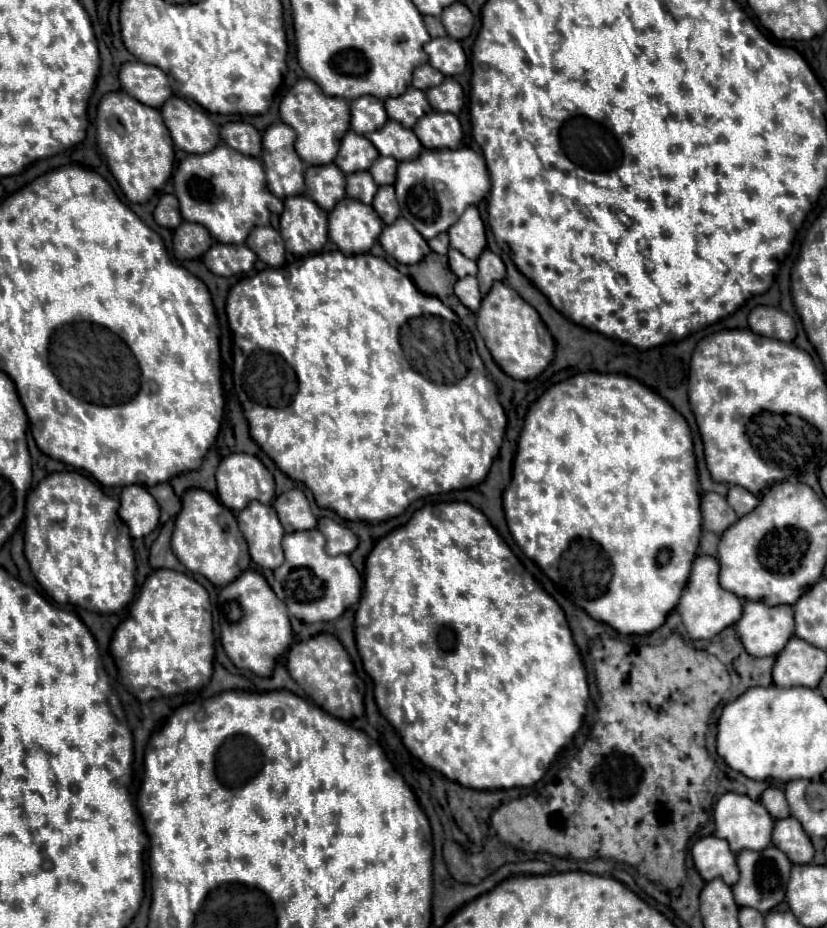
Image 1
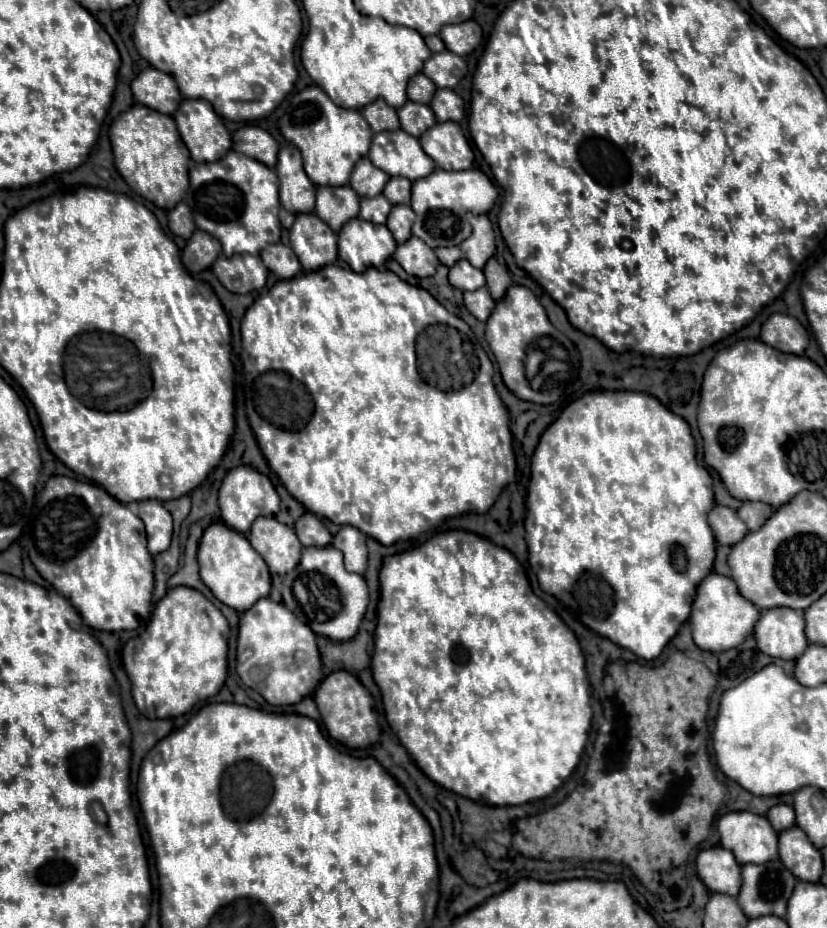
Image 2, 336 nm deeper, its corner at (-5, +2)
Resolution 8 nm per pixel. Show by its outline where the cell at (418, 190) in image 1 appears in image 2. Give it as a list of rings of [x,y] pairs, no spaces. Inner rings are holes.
[[[436,168],[430,176],[416,180],[412,184],[412,204],[410,208],[416,214],[412,234],[422,238],[430,248],[440,246],[458,246],[470,234],[472,226],[468,222],[468,214],[486,214],[498,198],[498,192],[490,178],[480,170],[462,170],[462,172],[446,172]]]

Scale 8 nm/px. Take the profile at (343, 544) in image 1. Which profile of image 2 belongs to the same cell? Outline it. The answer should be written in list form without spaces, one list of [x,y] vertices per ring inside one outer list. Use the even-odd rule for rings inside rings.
[[[342,526],[340,532],[332,538],[332,546],[342,550],[346,570],[364,574],[368,566],[368,550],[366,550],[366,536],[354,526]]]

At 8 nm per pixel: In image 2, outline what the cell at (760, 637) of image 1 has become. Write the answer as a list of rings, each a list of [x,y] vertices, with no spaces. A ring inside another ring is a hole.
[[[764,610],[754,628],[754,636],[758,648],[772,658],[796,660],[808,646],[804,614],[800,610]]]

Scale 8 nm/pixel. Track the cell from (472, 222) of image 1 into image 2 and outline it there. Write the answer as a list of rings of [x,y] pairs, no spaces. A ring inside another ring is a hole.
[[[480,214],[478,218],[474,218],[472,224],[472,236],[466,238],[460,244],[460,250],[464,254],[464,258],[478,268],[484,268],[484,264],[488,262],[488,258],[494,256],[496,252],[496,240],[494,240],[494,230],[492,224],[488,220],[486,214]]]

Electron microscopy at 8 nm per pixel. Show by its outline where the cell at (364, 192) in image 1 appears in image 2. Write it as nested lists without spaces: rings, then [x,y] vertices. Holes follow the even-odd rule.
[[[380,194],[376,198],[362,198],[360,200],[360,218],[366,218],[374,224],[386,224],[386,218],[390,214],[390,202]]]

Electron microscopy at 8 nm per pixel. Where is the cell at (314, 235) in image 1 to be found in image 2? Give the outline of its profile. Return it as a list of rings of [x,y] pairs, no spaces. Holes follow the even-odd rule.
[[[298,214],[290,228],[290,246],[306,272],[316,272],[338,260],[336,238],[336,232],[316,214]]]

